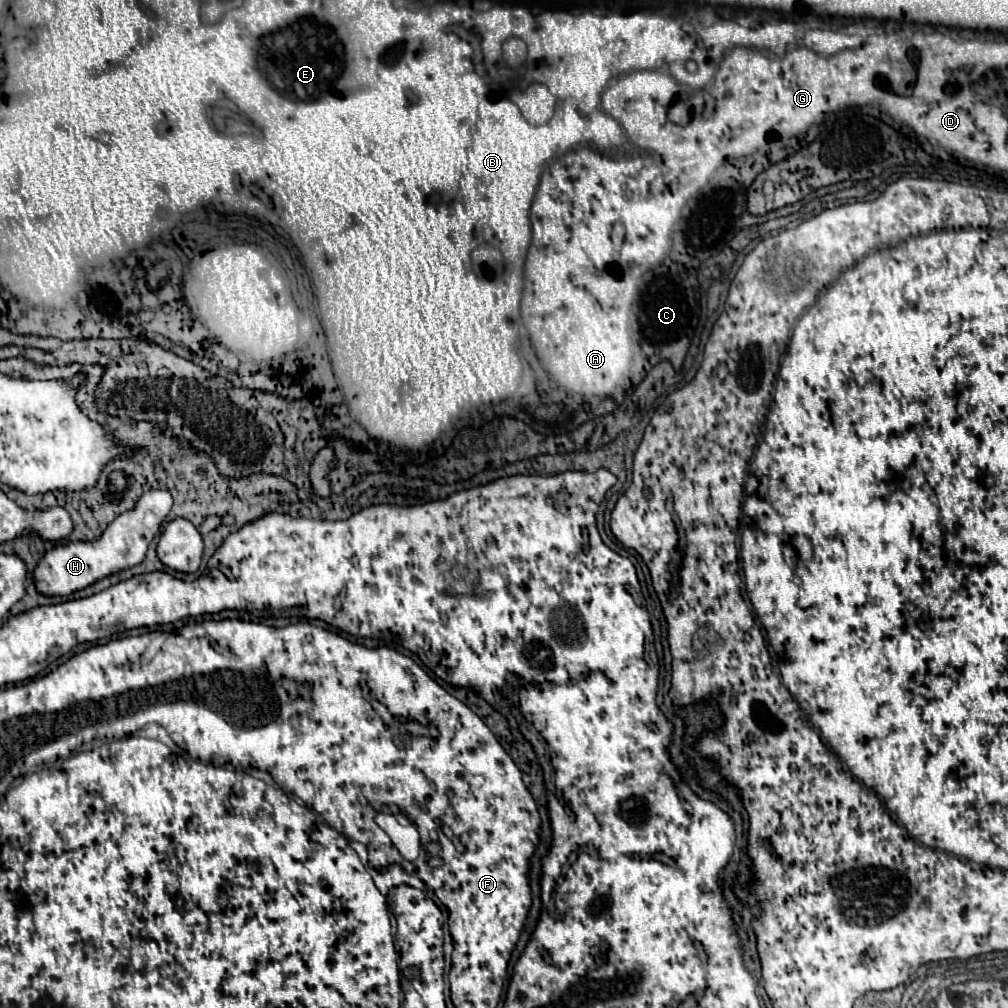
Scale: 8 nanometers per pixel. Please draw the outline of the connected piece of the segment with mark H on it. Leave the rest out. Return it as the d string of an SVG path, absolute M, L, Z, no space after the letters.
M150 490L142 494L136 508L120 514L106 532L94 542L70 542L66 546L54 546L46 552L35 568L36 588L46 596L66 596L82 590L96 580L110 576L122 568L136 566L144 560L148 544L158 534L160 524L172 510L172 496L168 490Z

